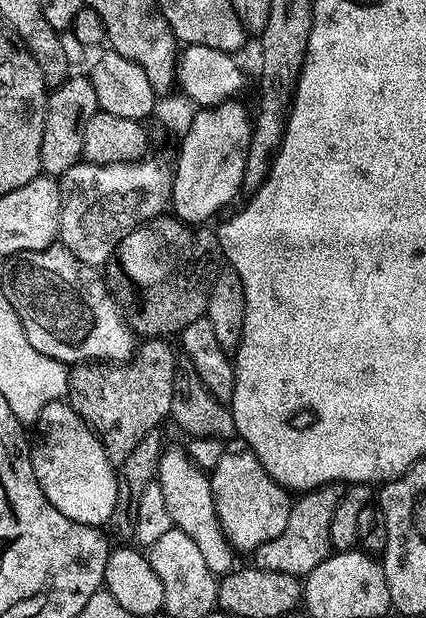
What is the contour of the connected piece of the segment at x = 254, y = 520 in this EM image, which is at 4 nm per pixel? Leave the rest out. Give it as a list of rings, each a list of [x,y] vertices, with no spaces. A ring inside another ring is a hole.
[[[248,450],[226,451],[208,473],[217,517],[228,544],[238,553],[252,553],[263,542],[276,538],[287,526],[291,496],[263,470],[259,458]]]

